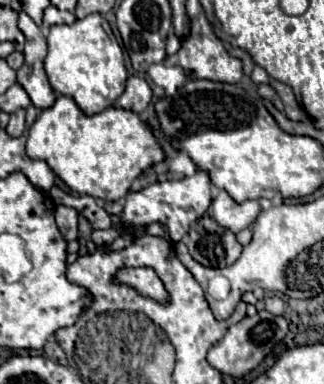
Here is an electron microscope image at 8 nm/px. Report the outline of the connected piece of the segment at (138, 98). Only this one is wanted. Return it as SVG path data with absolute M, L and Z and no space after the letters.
M131 76L131 78L127 80L125 92L115 100L115 106L141 114L141 112L149 106L151 94L153 94L153 92L151 92L149 84L147 84L141 76Z

